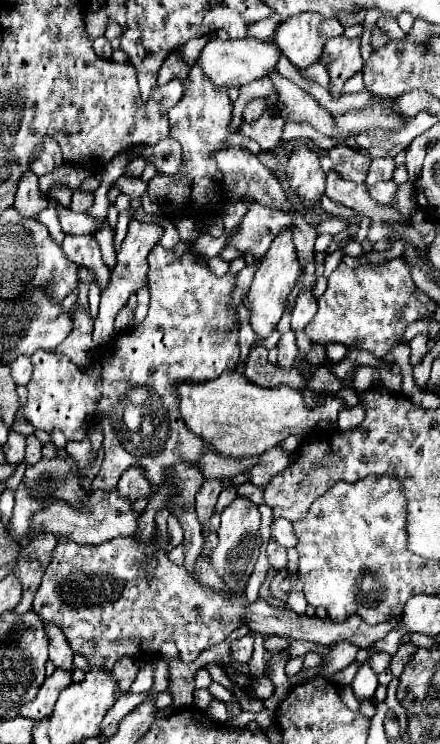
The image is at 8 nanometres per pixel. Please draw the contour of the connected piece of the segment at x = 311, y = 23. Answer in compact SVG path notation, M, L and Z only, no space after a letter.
M300 13L278 25L274 43L296 67L306 69L320 59L324 43L342 33L344 27L336 19L324 19L318 13Z

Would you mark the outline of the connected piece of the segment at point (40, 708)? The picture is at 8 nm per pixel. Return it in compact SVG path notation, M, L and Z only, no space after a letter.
M56 669L56 673L52 677L46 677L46 681L42 683L38 695L20 709L20 715L36 719L36 721L46 719L52 713L60 691L66 689L72 683L72 679L68 675L70 673L64 671L64 669Z

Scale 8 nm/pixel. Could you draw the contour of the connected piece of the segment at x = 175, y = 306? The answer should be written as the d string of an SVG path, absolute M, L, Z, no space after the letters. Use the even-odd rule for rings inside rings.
M160 243L152 249L148 263L148 317L142 325L132 327L132 335L118 337L117 345L113 345L115 351L110 355L99 355L88 371L78 369L66 355L56 351L40 349L32 355L34 375L26 385L28 401L24 417L34 429L46 433L62 431L68 441L80 441L86 437L82 427L86 419L100 419L104 423L104 463L92 489L114 489L122 473L130 467L140 467L148 481L160 487L164 471L176 461L196 463L208 451L208 443L184 425L172 385L176 381L216 379L225 371L234 370L240 361L240 319L232 303L234 275L216 277L190 253L182 261L176 261L174 251L164 249ZM136 387L150 389L162 399L162 419L154 417L154 425L142 425L134 433L126 427L122 409Z

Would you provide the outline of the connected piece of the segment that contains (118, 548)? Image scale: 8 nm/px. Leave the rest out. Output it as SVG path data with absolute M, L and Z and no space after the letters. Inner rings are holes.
M64 537L58 539L58 545L52 555L52 563L48 565L42 585L34 597L34 611L46 621L62 629L66 635L74 655L86 657L86 661L94 667L104 667L112 671L114 663L122 657L132 657L132 659L148 659L152 655L158 655L160 645L164 641L174 641L180 651L180 659L184 663L192 663L204 649L222 643L234 629L240 625L246 625L250 631L260 633L260 635L278 635L278 637L288 637L288 639L304 639L304 641L314 641L322 645L334 645L340 641L348 641L360 649L370 647L374 641L382 639L388 635L390 629L394 629L400 623L400 617L394 617L392 621L384 621L378 625L368 625L362 621L358 615L352 615L350 619L342 623L334 623L332 619L320 619L320 617L308 617L308 615L298 615L292 609L278 609L274 605L268 605L264 599L256 599L254 603L248 603L242 597L236 595L224 595L220 591L202 587L192 573L188 573L184 567L174 565L168 559L168 553L162 549L156 549L154 545L144 545L138 543L134 537L124 539L118 537L114 541L108 541L104 545L76 545L74 541L68 541ZM154 559L158 559L156 571L148 579L146 565ZM142 563L144 569L138 569L136 565Z

